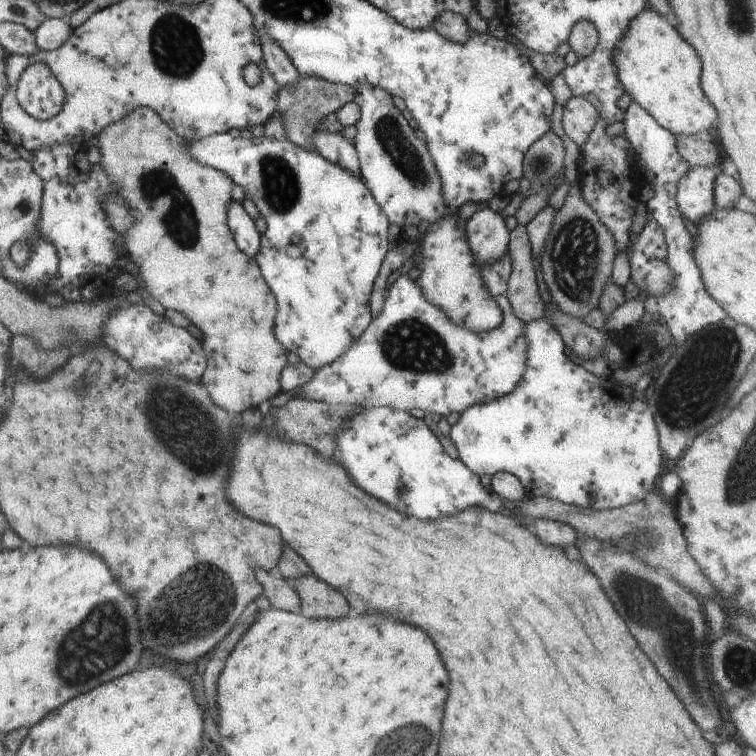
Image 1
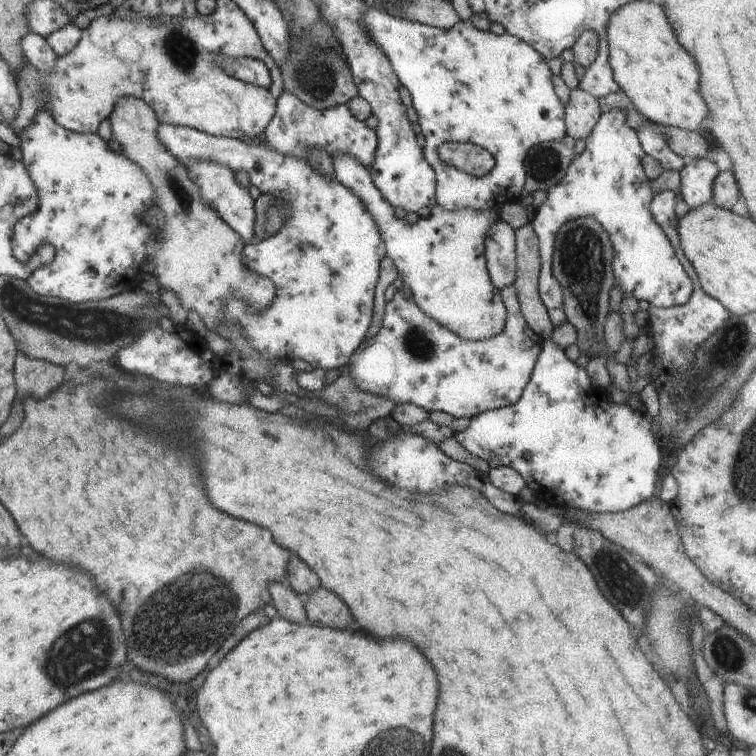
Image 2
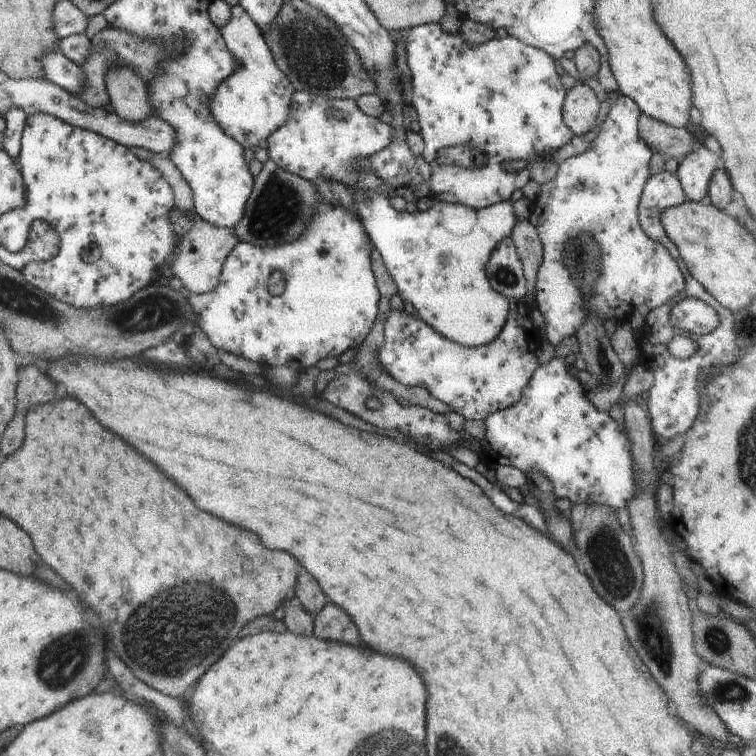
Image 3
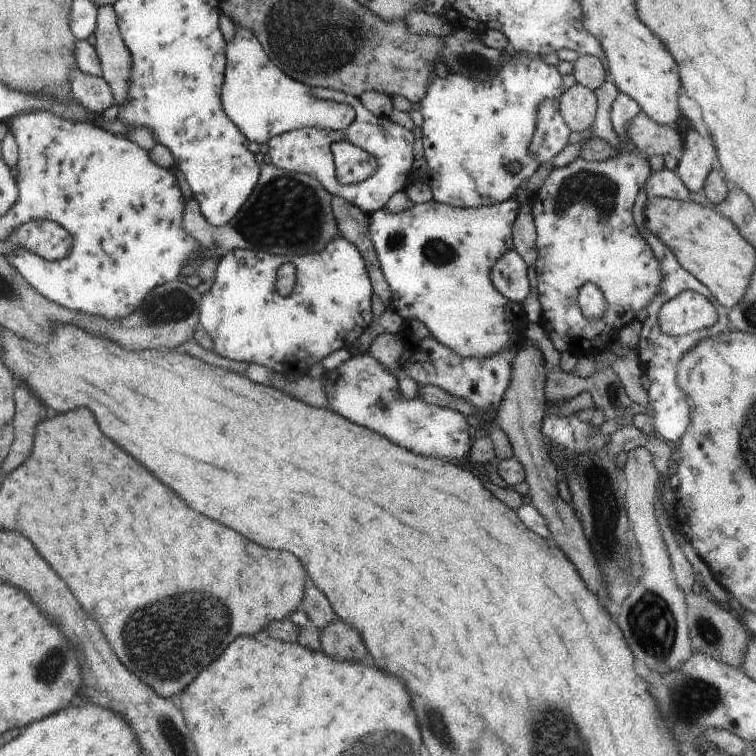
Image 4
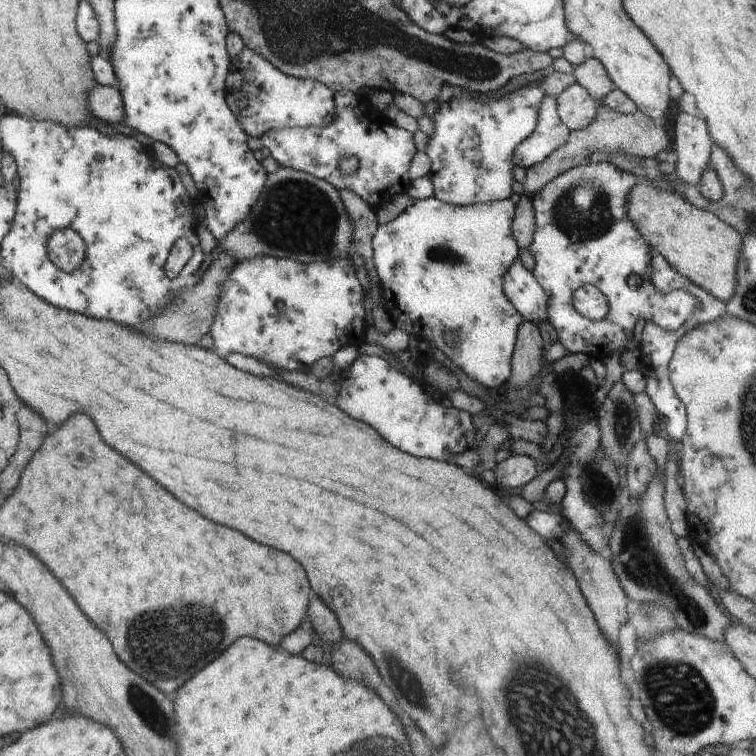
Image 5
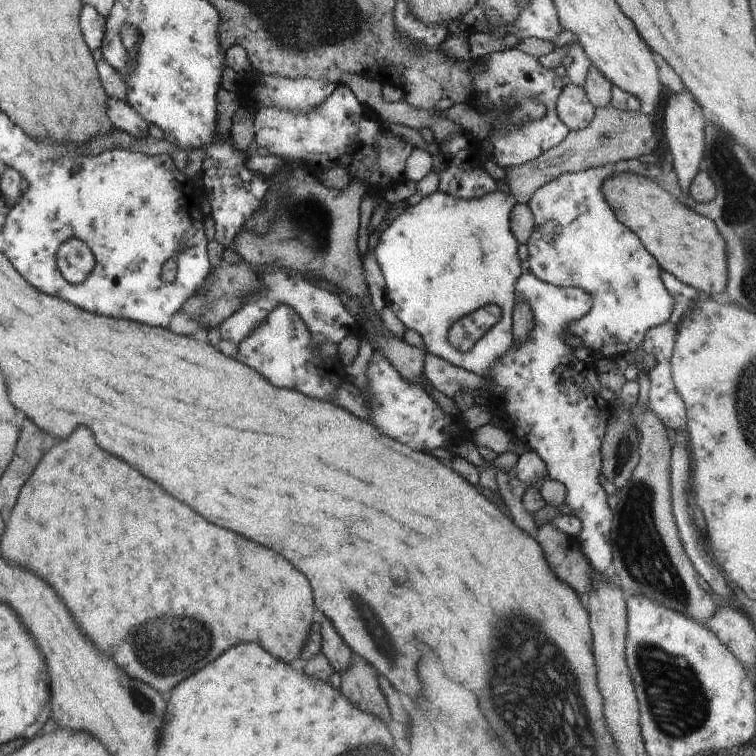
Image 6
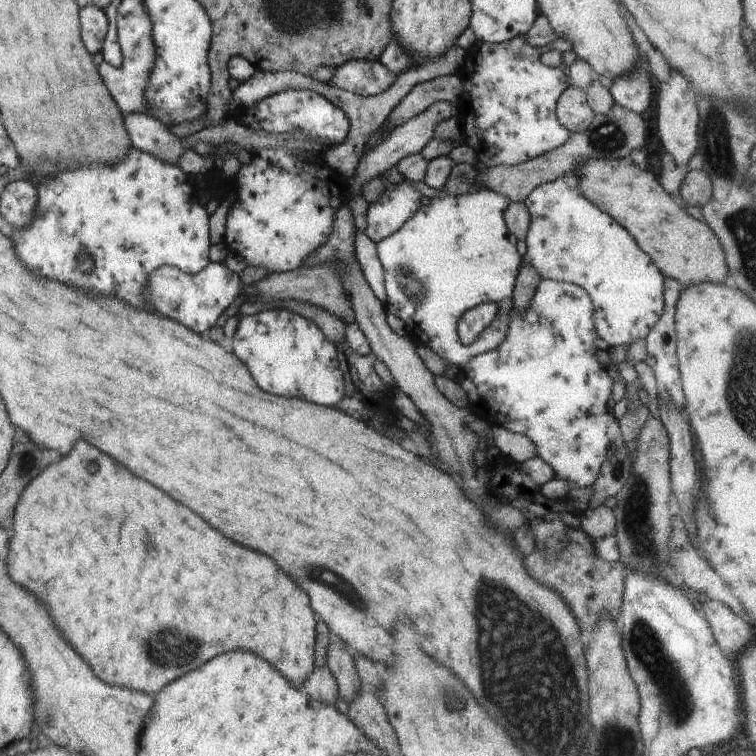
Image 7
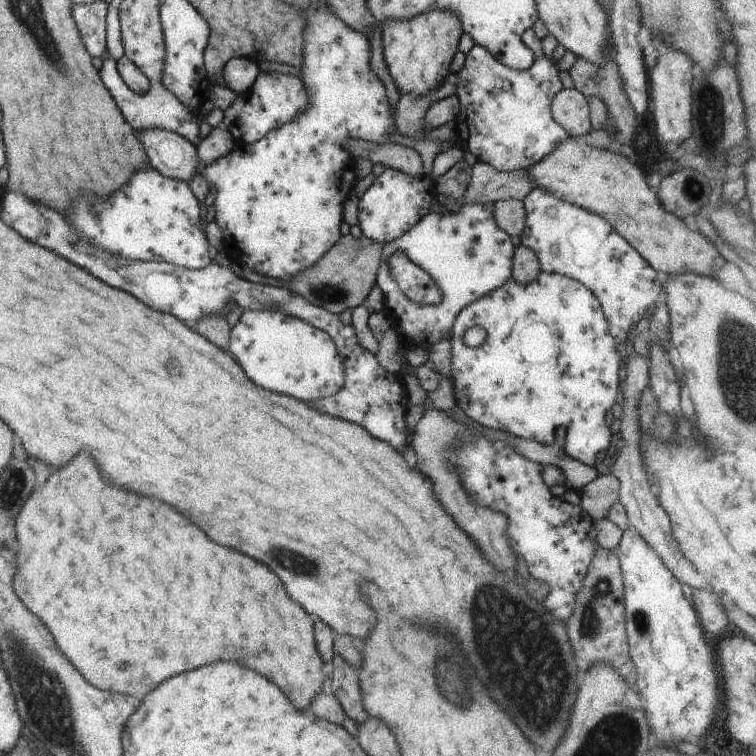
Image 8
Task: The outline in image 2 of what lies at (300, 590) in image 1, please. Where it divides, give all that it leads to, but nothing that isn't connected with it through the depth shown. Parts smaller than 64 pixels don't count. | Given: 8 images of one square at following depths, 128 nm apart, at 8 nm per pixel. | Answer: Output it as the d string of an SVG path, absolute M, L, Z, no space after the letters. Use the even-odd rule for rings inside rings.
M322 586L309 592L304 600L307 622L312 626L336 630L350 630L352 628L354 620L350 616L348 606L338 596L324 590Z

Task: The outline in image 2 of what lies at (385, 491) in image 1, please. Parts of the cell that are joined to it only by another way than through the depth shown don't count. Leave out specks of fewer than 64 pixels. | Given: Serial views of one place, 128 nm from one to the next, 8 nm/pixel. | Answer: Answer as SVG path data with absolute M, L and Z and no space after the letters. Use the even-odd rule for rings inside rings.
M402 430L400 436L404 440L388 440L384 442L384 450L378 448L378 462L376 462L376 472L380 474L380 478L386 484L398 484L410 492L434 492L442 486L452 486L452 484L462 484L462 486L470 486L478 492L482 492L484 496L488 496L488 500L504 514L512 514L518 516L521 510L521 502L517 496L504 492L496 488L490 481L487 474L472 468L466 463L455 461L446 456L438 448L430 438L425 439L414 433Z

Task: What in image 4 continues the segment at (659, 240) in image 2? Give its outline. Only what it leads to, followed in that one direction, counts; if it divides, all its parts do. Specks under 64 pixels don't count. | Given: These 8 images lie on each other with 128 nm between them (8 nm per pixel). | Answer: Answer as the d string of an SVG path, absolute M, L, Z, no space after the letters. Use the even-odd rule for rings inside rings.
M619 92L612 103L610 118L613 130L624 143L625 149L617 150L619 155L611 160L597 163L580 156L567 167L552 169L542 187L531 196L530 203L537 232L538 256L535 271L541 304L540 326L560 354L573 352L577 356L597 355L606 348L611 348L620 329L634 321L636 313L650 304L664 278L659 269L660 261L654 256L650 245L640 236L632 219L634 200L652 172L648 157L627 139L627 124L640 111L637 102L627 94ZM589 283L601 290L607 302L605 315L599 321L589 321L577 303L579 290ZM684 291L665 302L657 316L659 333L678 336L706 330L717 321L714 305L696 291Z

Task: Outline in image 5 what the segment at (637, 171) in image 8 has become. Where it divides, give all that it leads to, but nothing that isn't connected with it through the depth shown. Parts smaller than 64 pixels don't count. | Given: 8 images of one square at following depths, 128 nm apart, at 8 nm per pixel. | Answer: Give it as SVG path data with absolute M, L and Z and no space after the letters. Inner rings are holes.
M641 179L628 193L626 212L632 226L639 230L653 253L673 266L684 278L709 292L722 302L732 298L735 291L735 264L742 239L730 225L715 214L690 204L672 191L654 187Z

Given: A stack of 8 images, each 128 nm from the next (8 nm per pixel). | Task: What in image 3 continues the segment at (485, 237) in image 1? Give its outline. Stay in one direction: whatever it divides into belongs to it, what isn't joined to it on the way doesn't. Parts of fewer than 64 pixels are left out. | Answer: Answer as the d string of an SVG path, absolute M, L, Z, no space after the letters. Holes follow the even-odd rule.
M511 237L498 243L485 266L490 286L507 299L527 296L527 280Z

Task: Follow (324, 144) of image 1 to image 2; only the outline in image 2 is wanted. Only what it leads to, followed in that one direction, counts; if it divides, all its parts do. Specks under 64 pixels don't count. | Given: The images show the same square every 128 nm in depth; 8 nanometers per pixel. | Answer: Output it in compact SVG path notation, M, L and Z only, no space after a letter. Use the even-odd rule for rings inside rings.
M337 153L332 158L335 178L355 193L371 214L376 226L379 227L379 233L385 246L385 256L395 262L397 276L402 278L402 283L412 292L411 299L416 306L440 326L446 327L460 338L469 341L483 341L500 334L505 325L507 310L499 290L490 280L485 257L485 238L488 229L499 219L498 208L481 211L474 209L449 211L436 204L430 207L428 217L419 217L416 222L406 224L406 221L398 219L394 215L393 206L389 205L389 202L380 194L373 183L369 170L362 166L355 157Z

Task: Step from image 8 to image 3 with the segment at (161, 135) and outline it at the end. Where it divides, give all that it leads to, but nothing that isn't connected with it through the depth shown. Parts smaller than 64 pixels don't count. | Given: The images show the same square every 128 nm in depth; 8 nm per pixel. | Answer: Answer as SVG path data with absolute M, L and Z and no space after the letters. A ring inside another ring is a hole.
M60 51L43 53L42 66L48 80L72 95L78 95L85 88L85 74L82 67L66 58Z

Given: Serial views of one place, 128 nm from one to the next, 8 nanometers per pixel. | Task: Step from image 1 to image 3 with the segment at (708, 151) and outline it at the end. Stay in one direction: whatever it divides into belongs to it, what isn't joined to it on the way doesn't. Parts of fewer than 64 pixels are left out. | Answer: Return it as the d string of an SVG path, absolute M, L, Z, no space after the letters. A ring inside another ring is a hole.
M644 113L639 116L638 130L650 150L678 160L699 144L686 128L668 126Z

